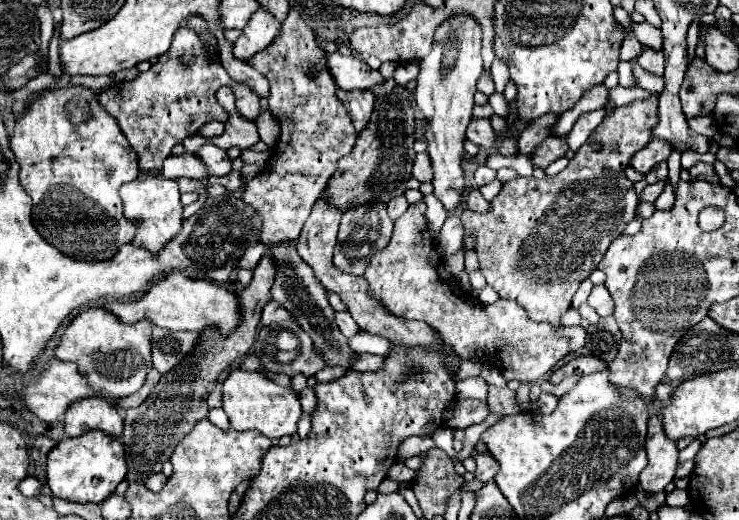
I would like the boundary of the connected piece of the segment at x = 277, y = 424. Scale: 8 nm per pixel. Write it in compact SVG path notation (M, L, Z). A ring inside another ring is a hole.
M240 369L232 371L222 385L222 407L230 419L230 427L236 431L258 429L270 439L294 435L302 413L298 395L292 387L276 383L268 373L244 373Z

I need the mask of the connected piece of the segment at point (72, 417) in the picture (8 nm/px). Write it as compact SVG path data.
M86 397L80 401L72 401L66 409L64 431L68 437L78 437L88 433L90 429L100 429L108 435L120 437L120 429L124 427L124 419L118 409L100 397Z

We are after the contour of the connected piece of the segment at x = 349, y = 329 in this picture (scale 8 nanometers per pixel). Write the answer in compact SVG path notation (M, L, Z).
M338 311L338 313L334 315L334 321L336 321L336 325L340 327L340 331L342 331L346 337L352 337L352 333L356 333L356 329L358 329L356 321L352 319L352 315L350 315L348 311Z

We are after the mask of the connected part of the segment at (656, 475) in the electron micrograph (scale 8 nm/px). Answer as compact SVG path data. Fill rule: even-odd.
M650 417L648 421L646 453L648 453L648 465L640 473L640 485L646 491L660 493L674 479L676 461L680 453L676 441L672 441L664 433L660 417Z

